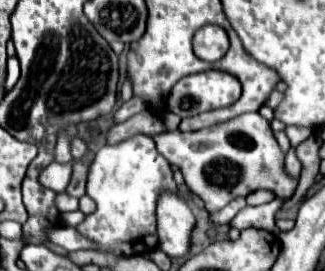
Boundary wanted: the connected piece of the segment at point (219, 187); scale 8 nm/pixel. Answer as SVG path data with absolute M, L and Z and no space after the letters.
M258 112L240 114L194 132L162 132L154 136L154 142L158 152L182 170L188 188L206 202L208 212L218 212L230 200L248 196L258 188L266 188L276 198L288 200L298 186L298 178L292 178L284 170L284 152L272 134L270 122Z

